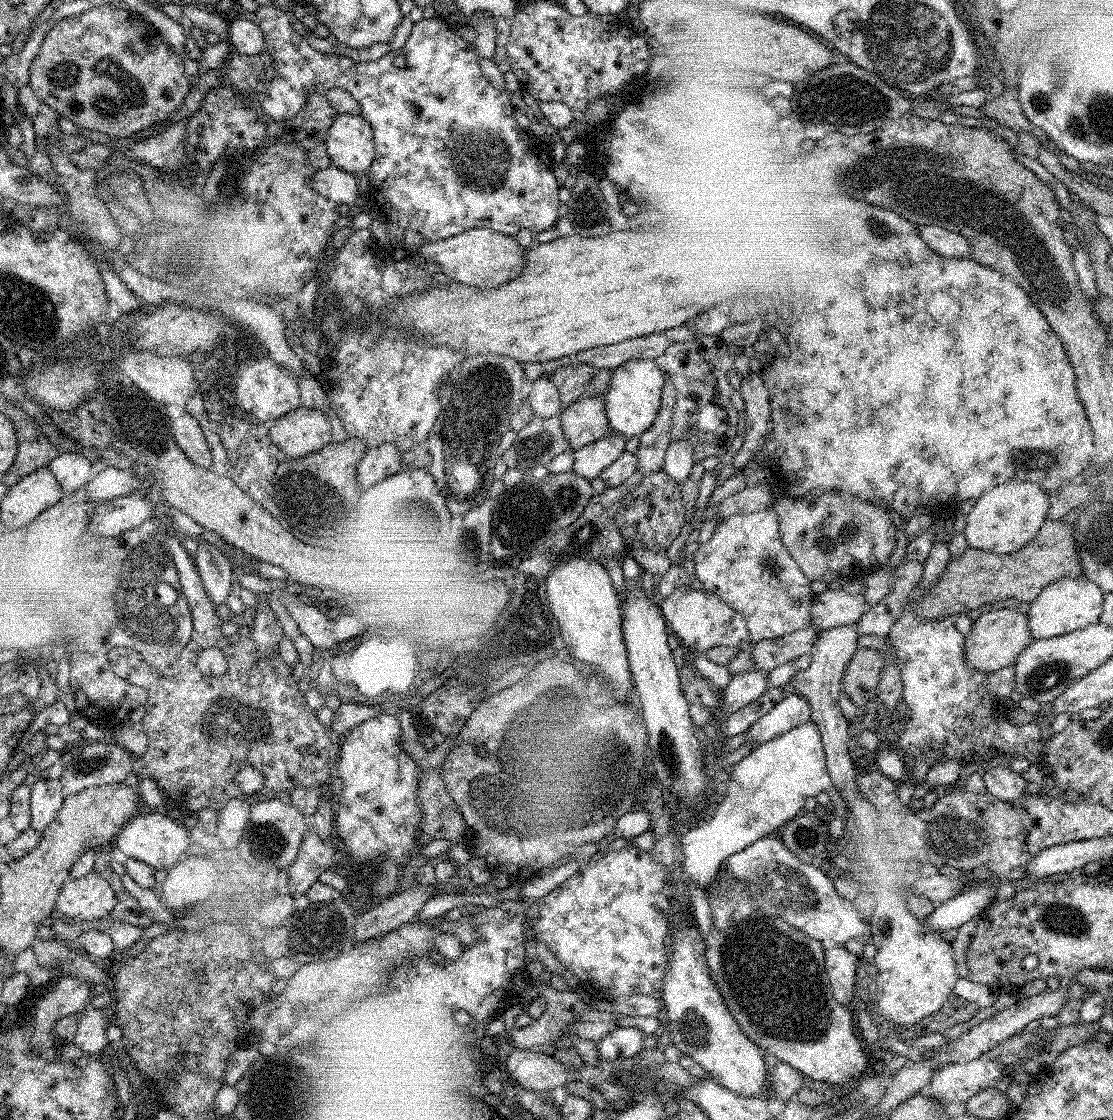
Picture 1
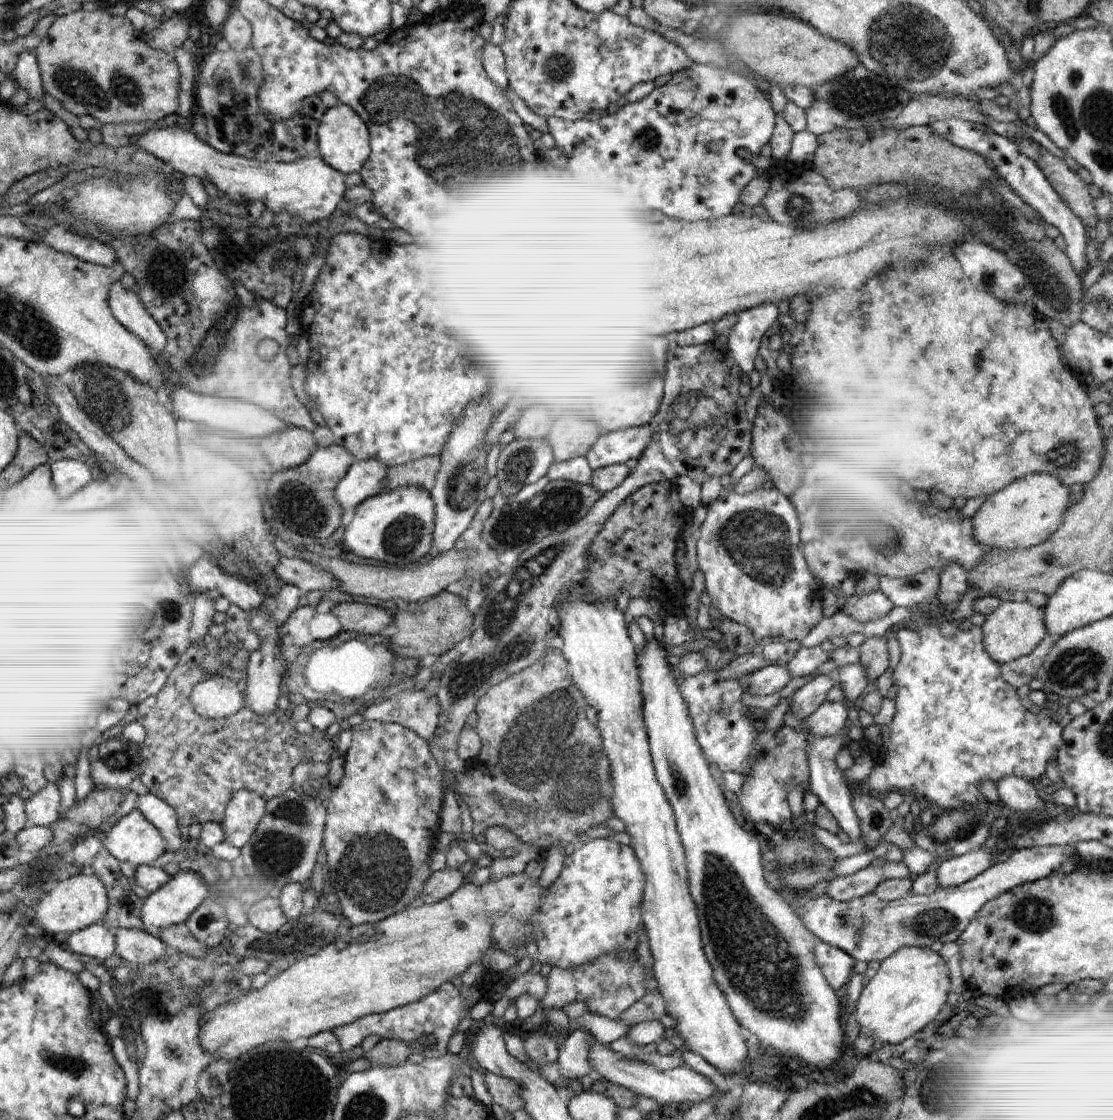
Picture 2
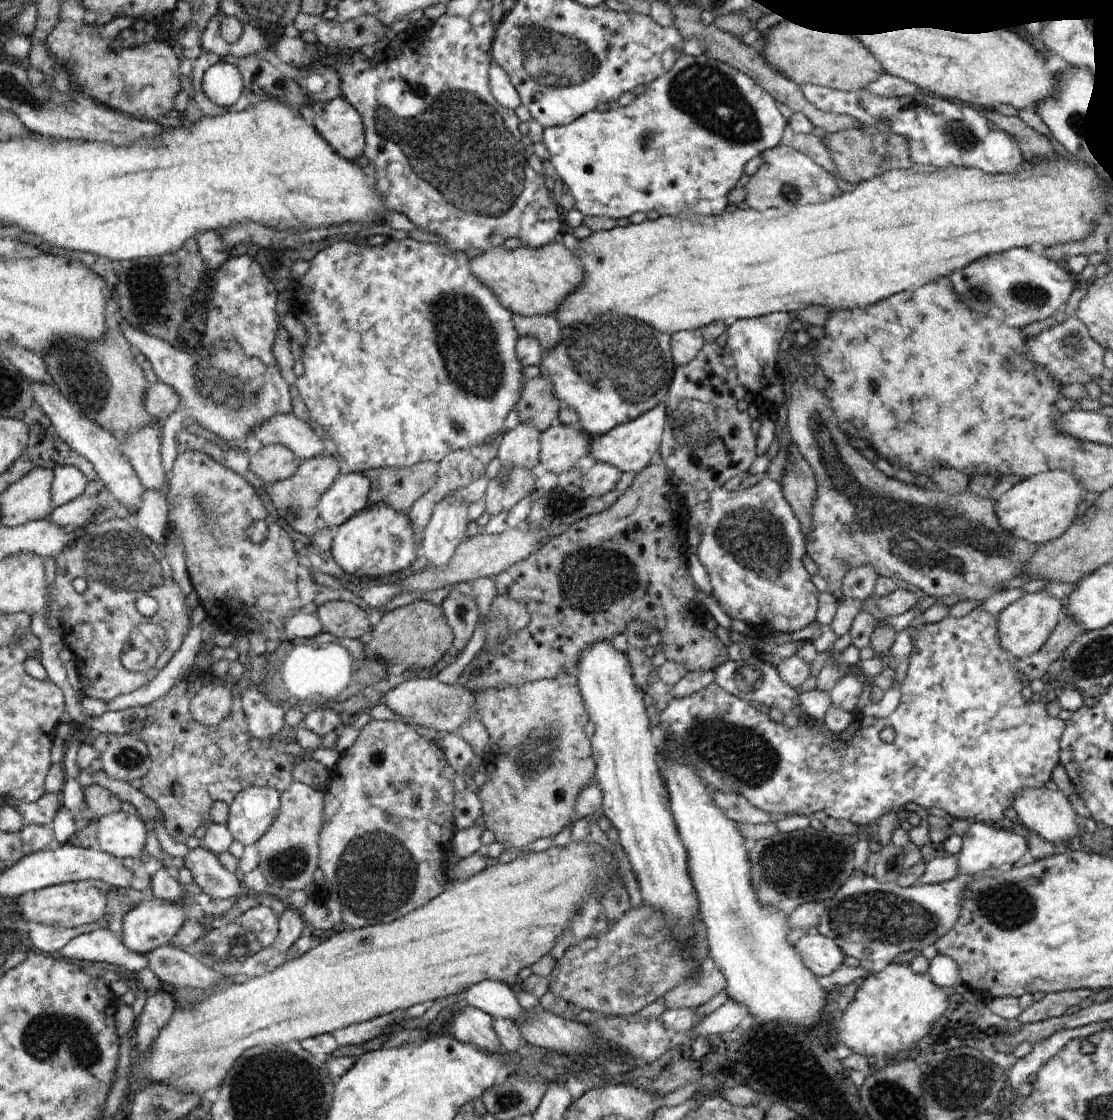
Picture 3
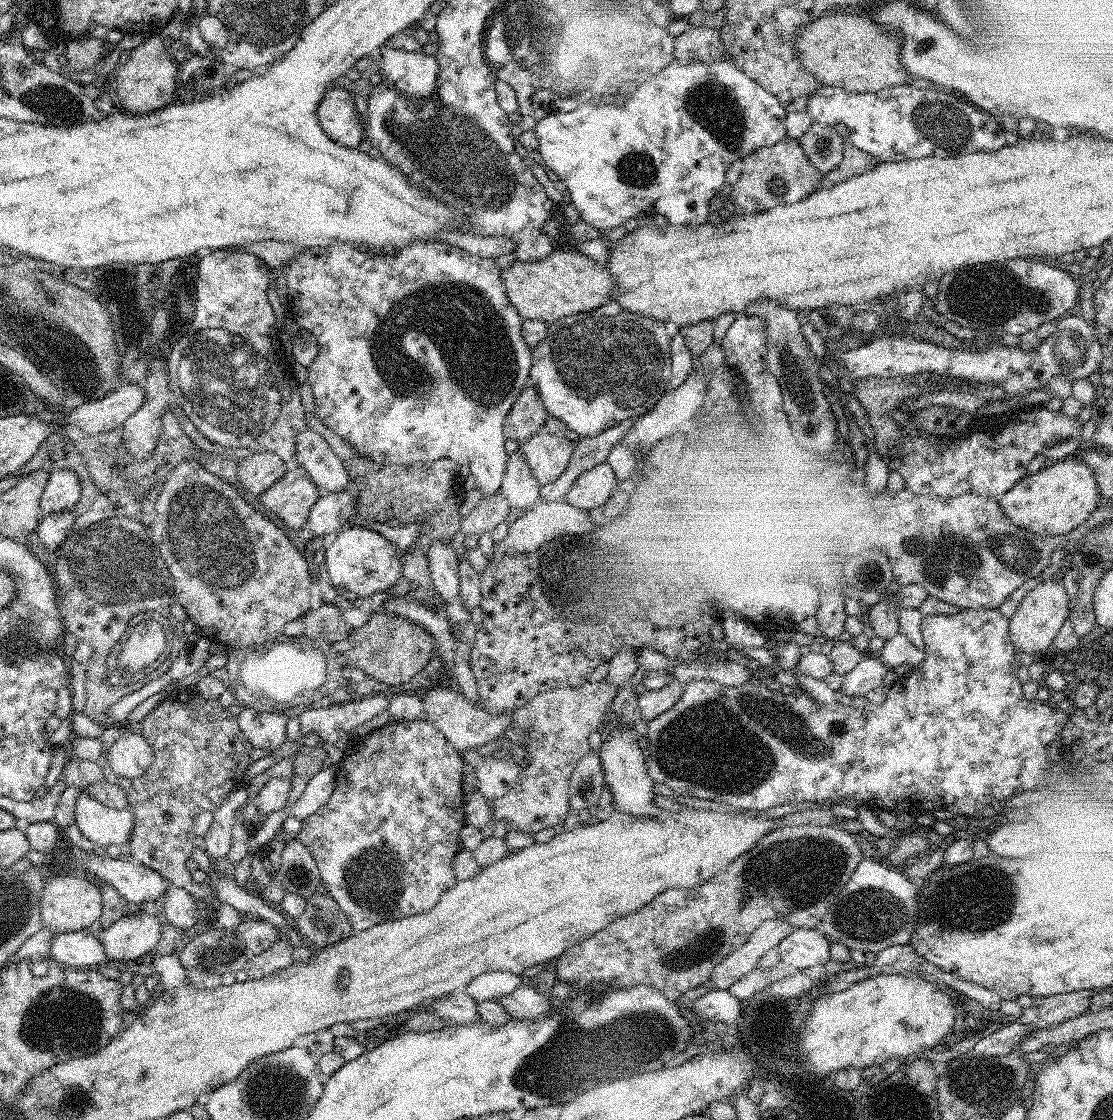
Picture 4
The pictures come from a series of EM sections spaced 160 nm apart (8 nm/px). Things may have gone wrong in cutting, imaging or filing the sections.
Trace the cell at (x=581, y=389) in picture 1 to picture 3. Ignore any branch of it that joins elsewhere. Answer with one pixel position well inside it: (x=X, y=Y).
(x=538, y=405)

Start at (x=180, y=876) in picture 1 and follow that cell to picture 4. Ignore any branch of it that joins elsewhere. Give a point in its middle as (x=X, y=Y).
(x=129, y=939)

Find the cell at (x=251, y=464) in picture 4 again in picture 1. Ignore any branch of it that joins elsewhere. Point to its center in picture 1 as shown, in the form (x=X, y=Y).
(x=304, y=430)

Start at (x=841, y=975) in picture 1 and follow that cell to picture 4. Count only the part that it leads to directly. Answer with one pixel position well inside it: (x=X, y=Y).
(x=803, y=948)

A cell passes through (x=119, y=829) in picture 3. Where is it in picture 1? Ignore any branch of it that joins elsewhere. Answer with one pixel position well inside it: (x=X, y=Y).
(x=155, y=838)

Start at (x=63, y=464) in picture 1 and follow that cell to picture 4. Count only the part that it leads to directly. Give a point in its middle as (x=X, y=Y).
(x=63, y=493)

